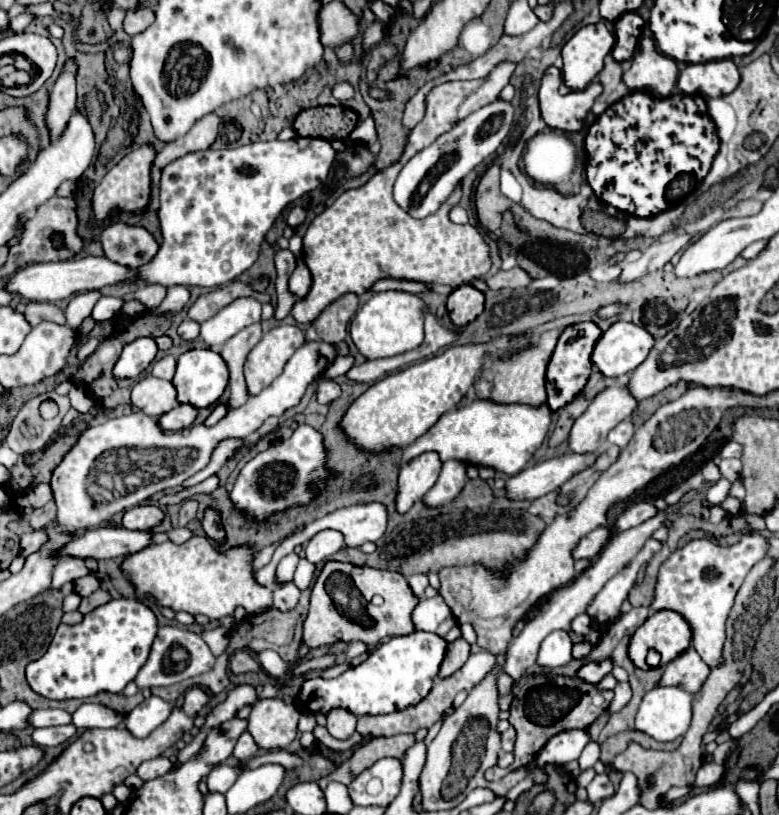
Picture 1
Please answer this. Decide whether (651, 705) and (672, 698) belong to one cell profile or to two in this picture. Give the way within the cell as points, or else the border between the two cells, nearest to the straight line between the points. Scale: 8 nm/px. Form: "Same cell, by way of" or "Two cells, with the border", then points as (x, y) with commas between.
Same cell, by way of (662, 707)

